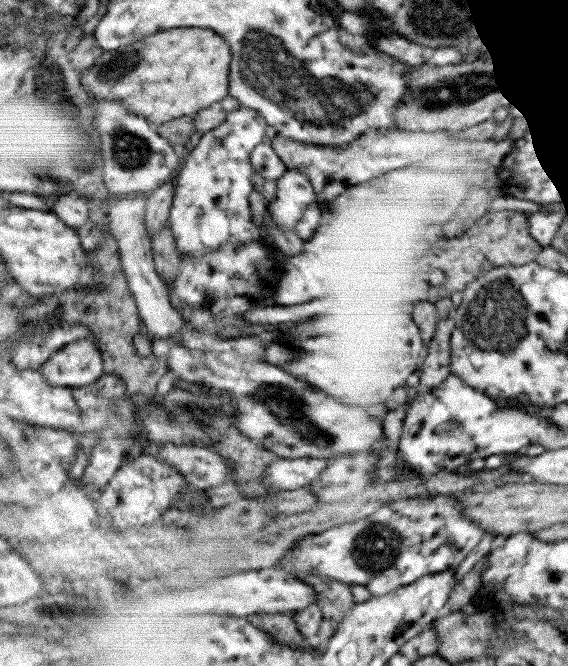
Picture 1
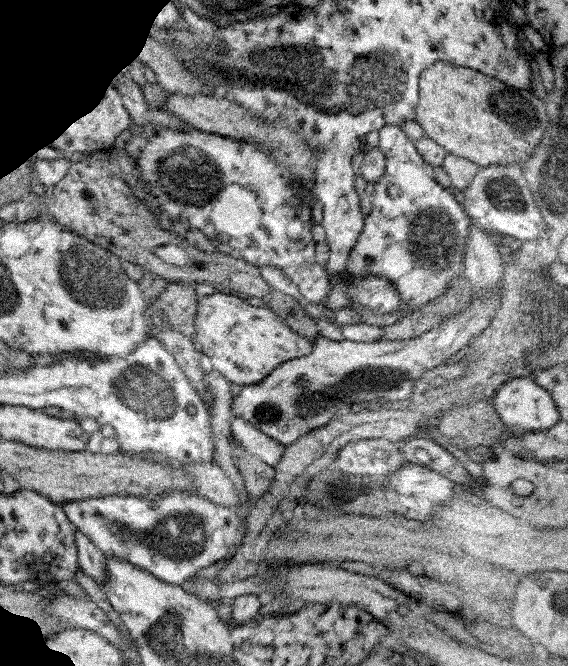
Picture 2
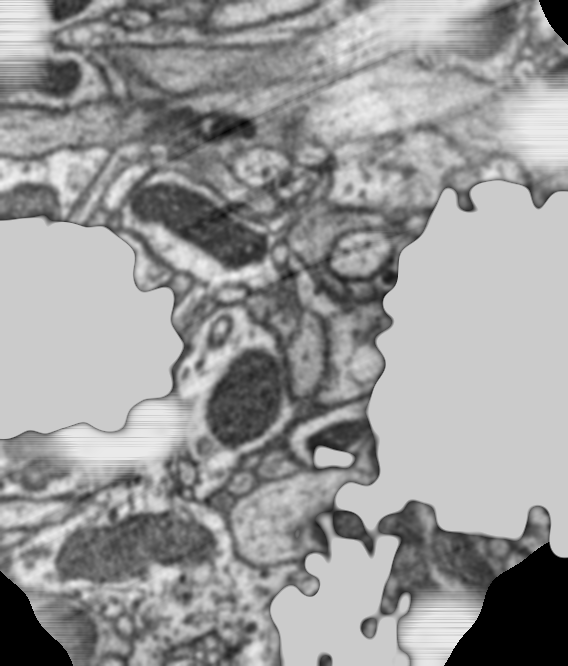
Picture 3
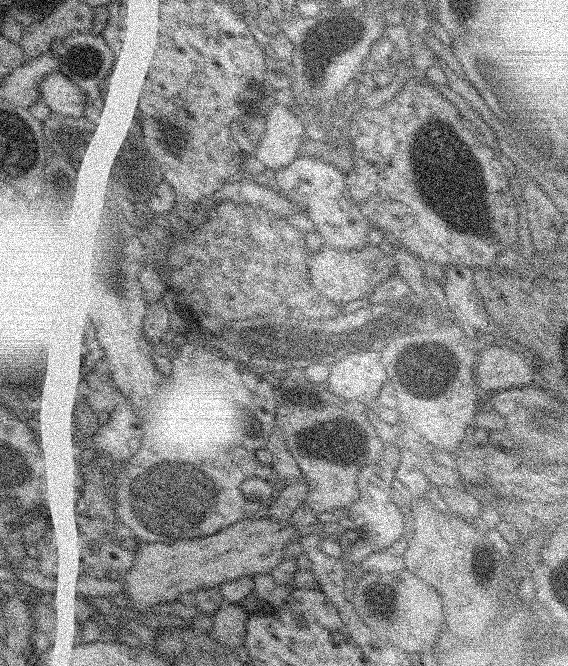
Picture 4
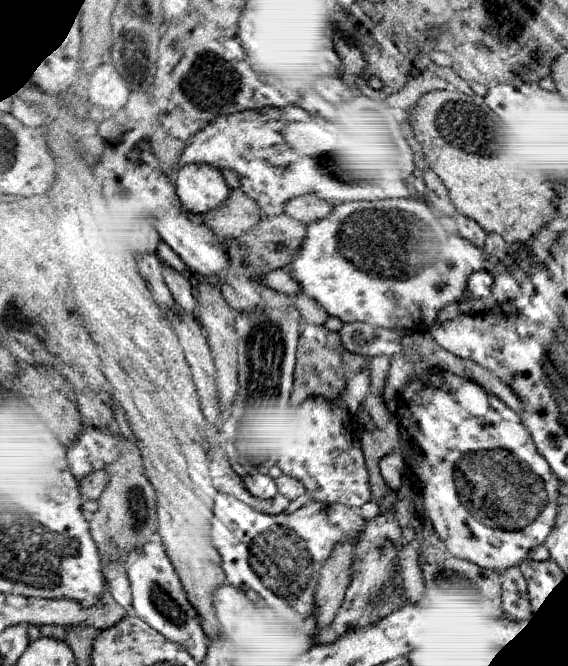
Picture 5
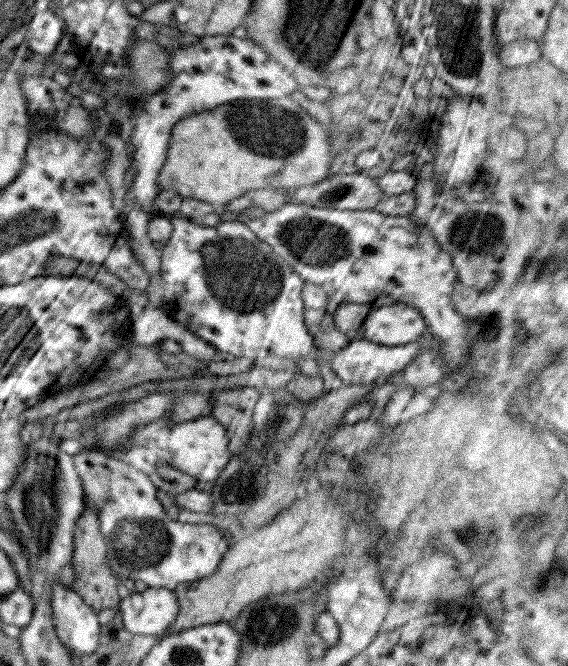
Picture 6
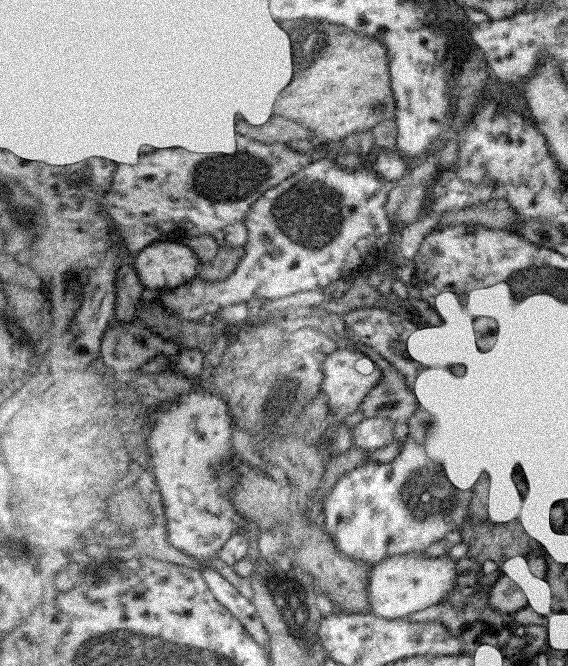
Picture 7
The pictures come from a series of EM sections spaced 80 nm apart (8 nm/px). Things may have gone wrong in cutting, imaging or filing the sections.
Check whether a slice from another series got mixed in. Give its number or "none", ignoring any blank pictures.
4

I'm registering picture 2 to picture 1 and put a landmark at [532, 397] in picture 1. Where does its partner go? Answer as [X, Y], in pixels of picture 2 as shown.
[61, 358]

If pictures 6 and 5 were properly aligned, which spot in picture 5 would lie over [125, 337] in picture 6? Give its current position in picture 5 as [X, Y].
[415, 386]

